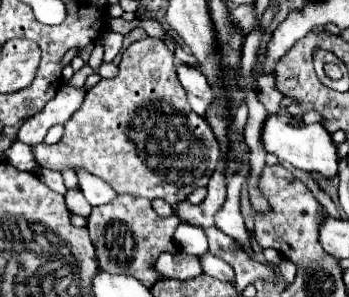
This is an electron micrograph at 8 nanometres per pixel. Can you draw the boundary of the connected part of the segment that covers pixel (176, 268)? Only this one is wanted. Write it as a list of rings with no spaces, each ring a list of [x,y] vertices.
[[[183,250],[161,252],[159,258],[155,260],[153,268],[159,276],[175,278],[175,280],[189,280],[189,278],[195,278],[203,272],[201,264],[199,264],[199,258],[191,256],[191,254],[185,254]]]

